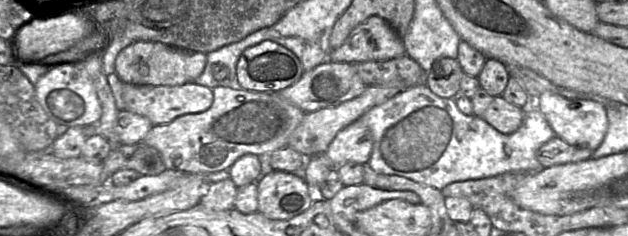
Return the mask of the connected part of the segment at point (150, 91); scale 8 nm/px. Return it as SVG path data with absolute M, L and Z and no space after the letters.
M193 82L177 86L133 85L123 83L122 98L125 110L148 118L153 126L172 122L185 114L196 114L208 110L213 103L211 88Z

